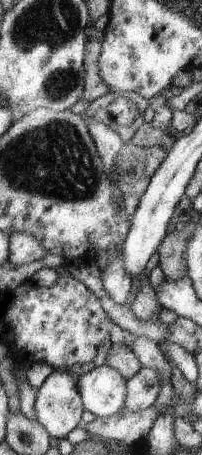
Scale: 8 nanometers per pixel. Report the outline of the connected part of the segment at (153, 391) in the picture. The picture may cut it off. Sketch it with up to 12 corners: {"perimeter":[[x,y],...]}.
{"perimeter":[[141,368],[126,380],[125,412],[154,405],[158,371]]}

